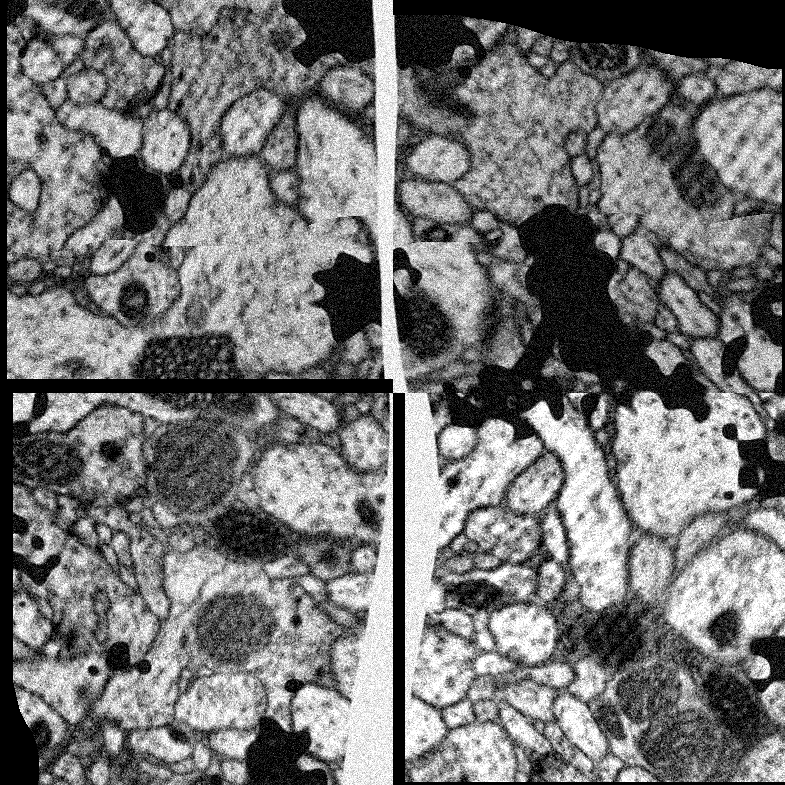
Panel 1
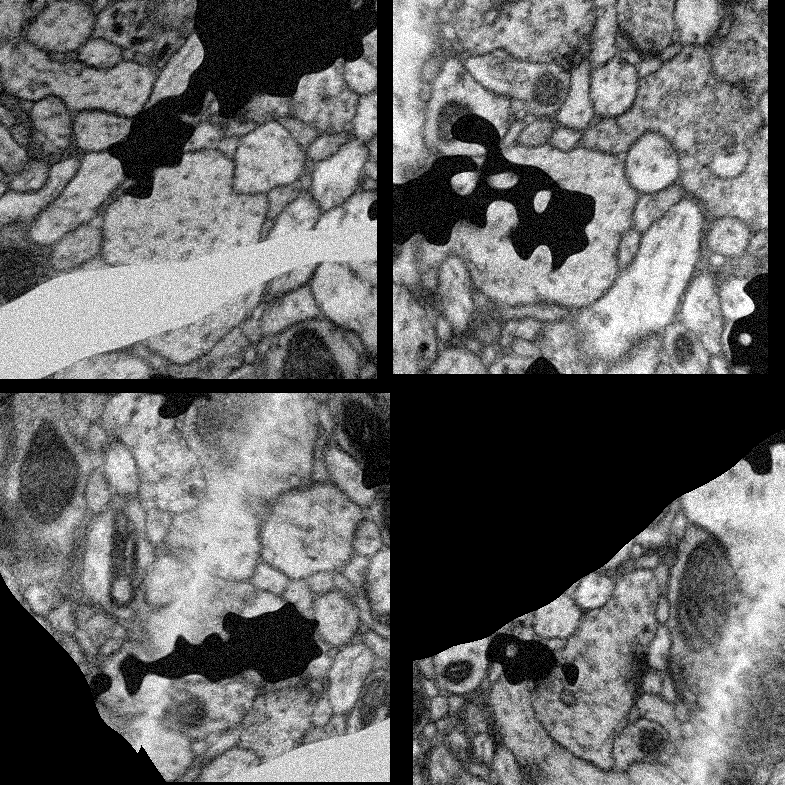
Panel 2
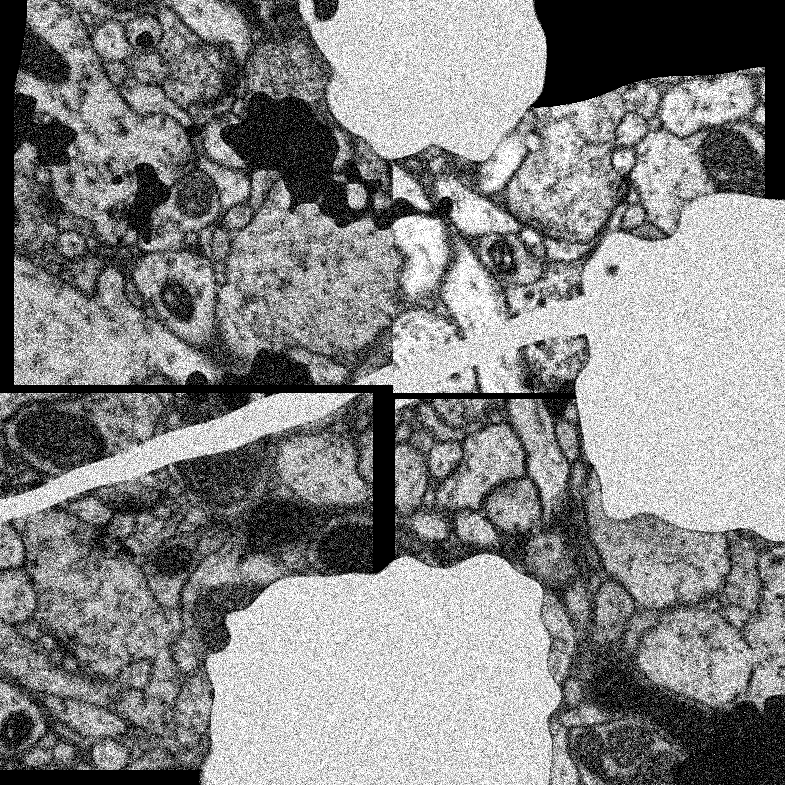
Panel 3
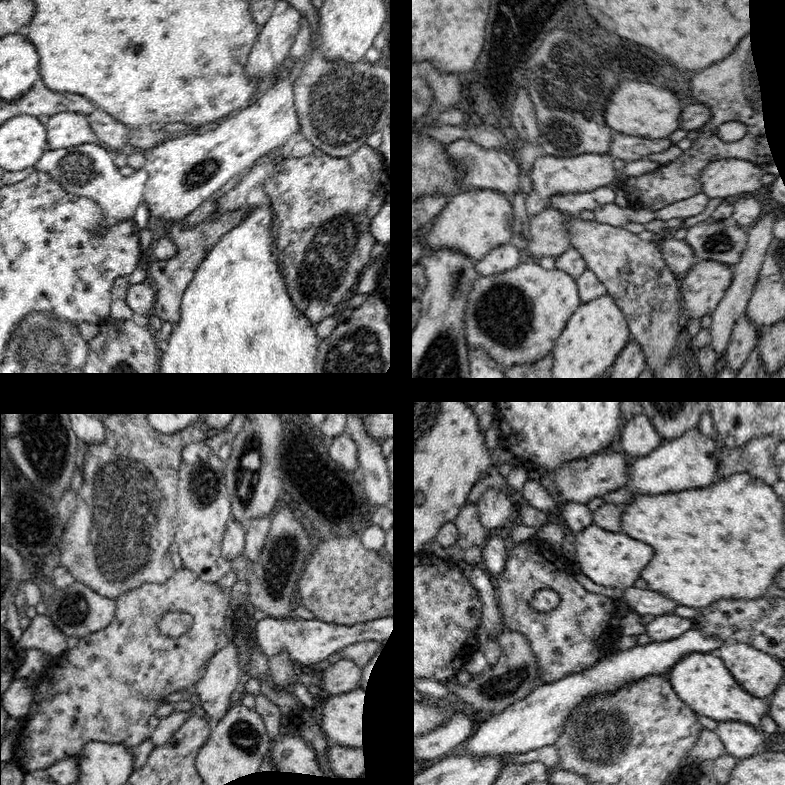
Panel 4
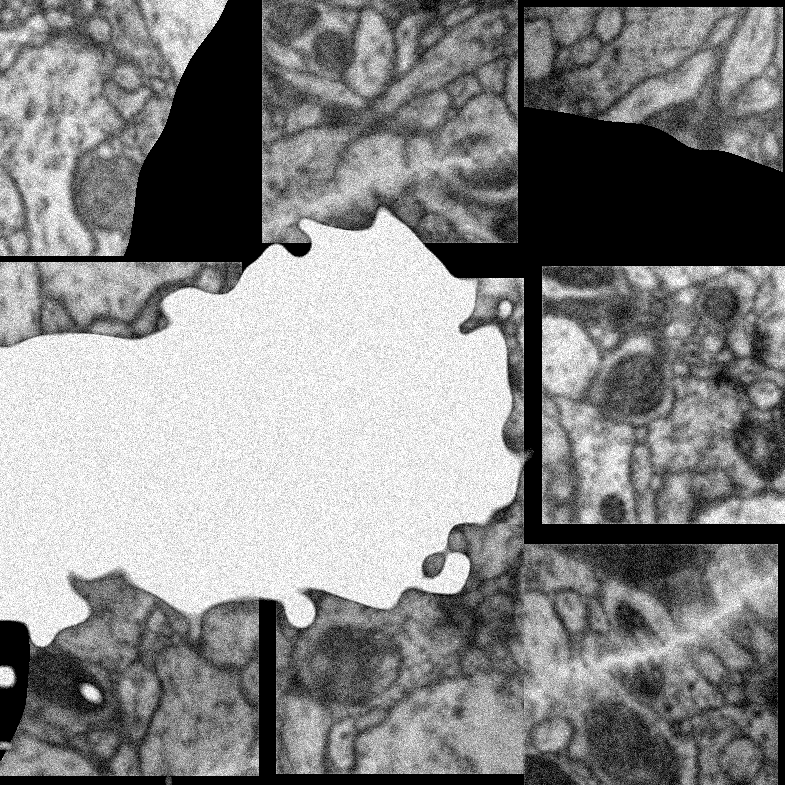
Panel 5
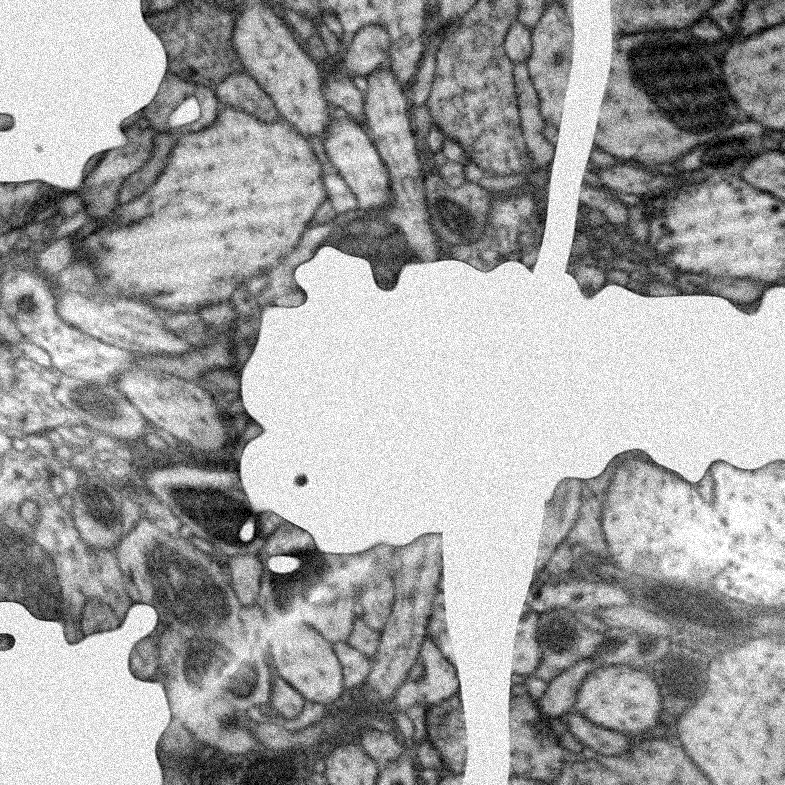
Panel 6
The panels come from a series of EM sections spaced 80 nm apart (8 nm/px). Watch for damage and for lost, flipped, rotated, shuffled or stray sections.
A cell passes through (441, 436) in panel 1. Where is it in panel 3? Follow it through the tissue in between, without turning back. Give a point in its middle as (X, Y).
(444, 458)

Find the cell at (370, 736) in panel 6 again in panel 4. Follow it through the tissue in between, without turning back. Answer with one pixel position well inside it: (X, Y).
(678, 254)

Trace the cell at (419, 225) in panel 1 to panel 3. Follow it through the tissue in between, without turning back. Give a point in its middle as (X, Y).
(505, 254)

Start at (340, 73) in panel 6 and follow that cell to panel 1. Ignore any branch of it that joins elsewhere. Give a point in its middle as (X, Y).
(438, 201)

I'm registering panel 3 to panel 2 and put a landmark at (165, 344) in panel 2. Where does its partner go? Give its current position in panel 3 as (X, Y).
(690, 593)

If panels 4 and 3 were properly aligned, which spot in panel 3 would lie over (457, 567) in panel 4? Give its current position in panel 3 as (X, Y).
(614, 222)

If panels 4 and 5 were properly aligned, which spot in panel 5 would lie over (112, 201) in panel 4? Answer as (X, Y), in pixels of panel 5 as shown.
(38, 44)

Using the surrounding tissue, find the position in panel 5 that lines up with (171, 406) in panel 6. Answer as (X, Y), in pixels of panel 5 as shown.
(568, 366)

